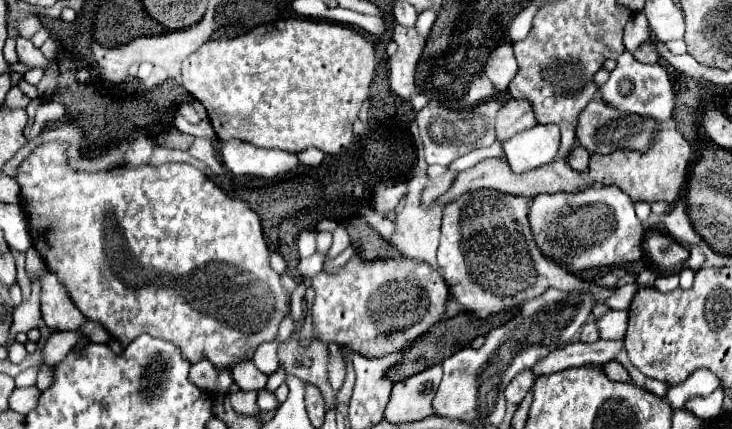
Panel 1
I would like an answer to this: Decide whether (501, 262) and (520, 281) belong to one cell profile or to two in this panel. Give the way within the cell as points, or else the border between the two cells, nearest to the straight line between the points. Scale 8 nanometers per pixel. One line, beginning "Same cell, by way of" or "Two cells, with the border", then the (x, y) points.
Same cell, by way of (508, 274)

